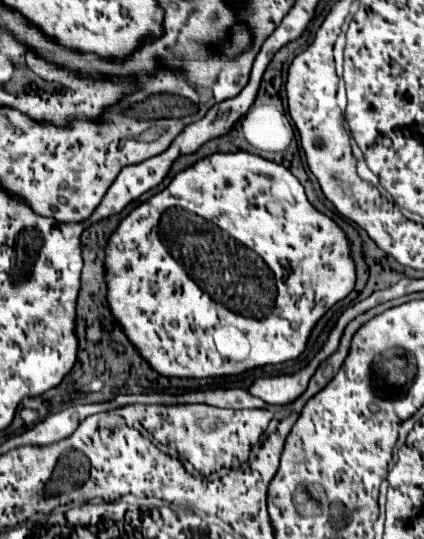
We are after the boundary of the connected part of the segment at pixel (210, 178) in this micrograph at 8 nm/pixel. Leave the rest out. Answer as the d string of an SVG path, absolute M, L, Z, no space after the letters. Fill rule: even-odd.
M247 152L211 154L199 160L197 164L193 164L191 168L179 172L163 192L145 200L119 224L105 252L107 252L105 266L107 266L107 284L109 284L107 300L111 306L111 312L115 314L123 330L127 330L127 336L133 340L133 344L139 348L141 356L151 364L151 368L155 368L163 376L177 376L177 378L235 376L257 366L279 364L279 362L297 358L305 348L311 326L335 302L343 300L355 286L355 266L349 256L349 242L345 238L345 232L331 218L327 218L325 214L321 214L319 210L311 206L311 202L305 196L303 186L287 168L283 168L281 164L269 162L265 158L247 154ZM269 204L279 206L281 212L279 214L271 212L267 208Z

